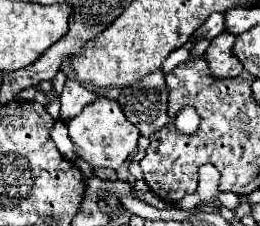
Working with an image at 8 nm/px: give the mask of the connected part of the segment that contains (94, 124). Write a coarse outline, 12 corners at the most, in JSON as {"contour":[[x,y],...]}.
{"contour":[[99,96],[67,122],[75,152],[117,170],[139,130]]}

